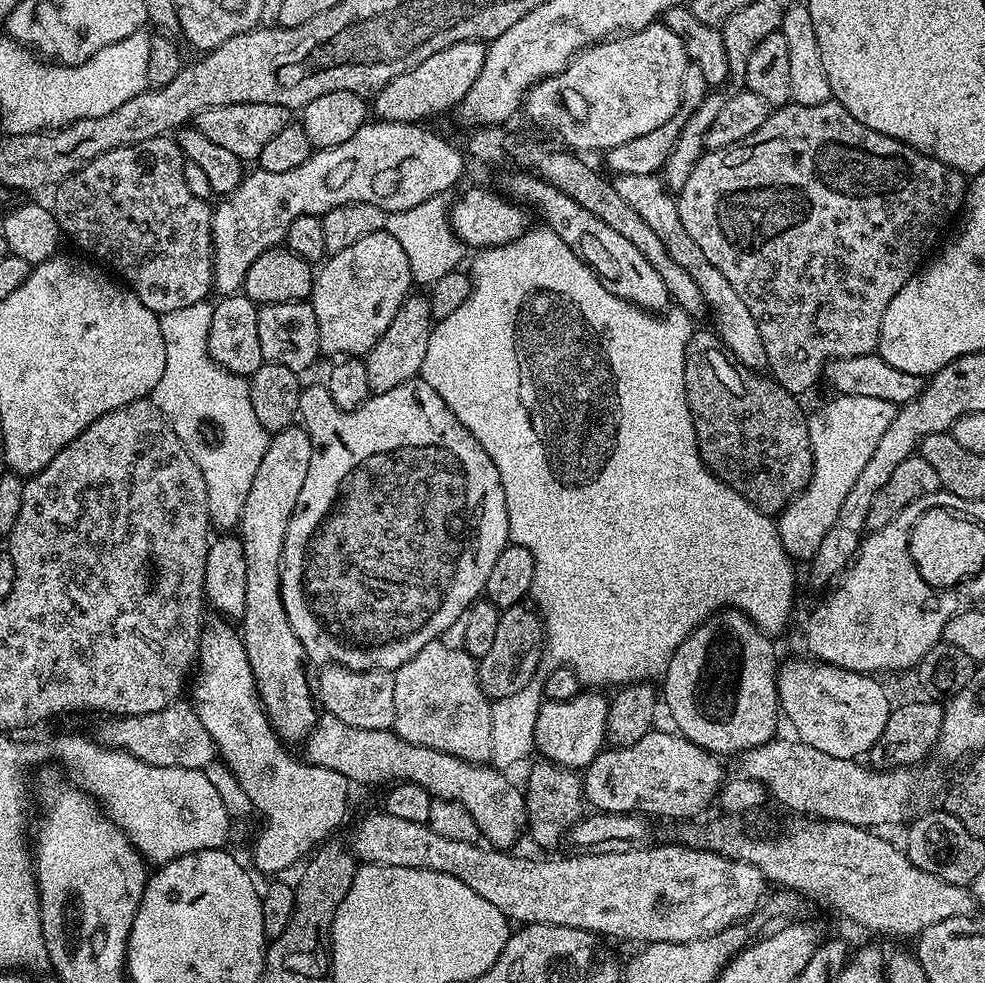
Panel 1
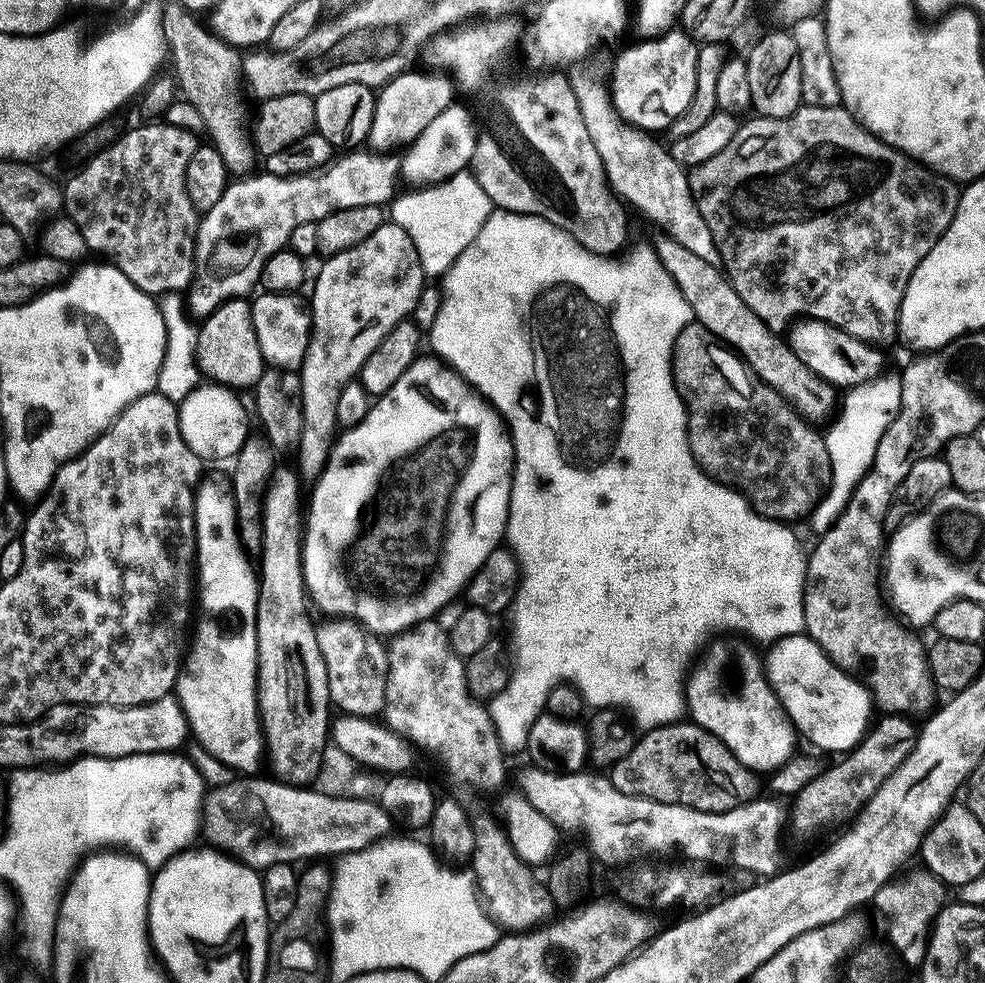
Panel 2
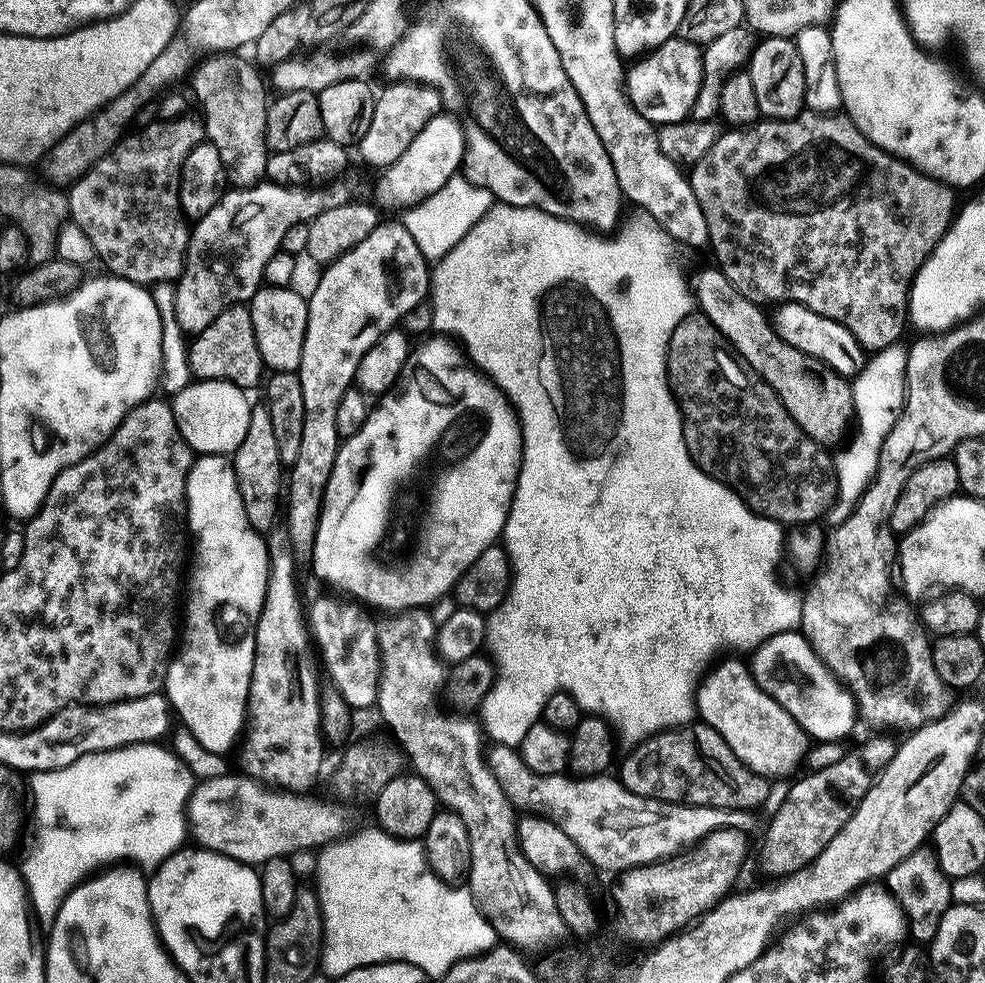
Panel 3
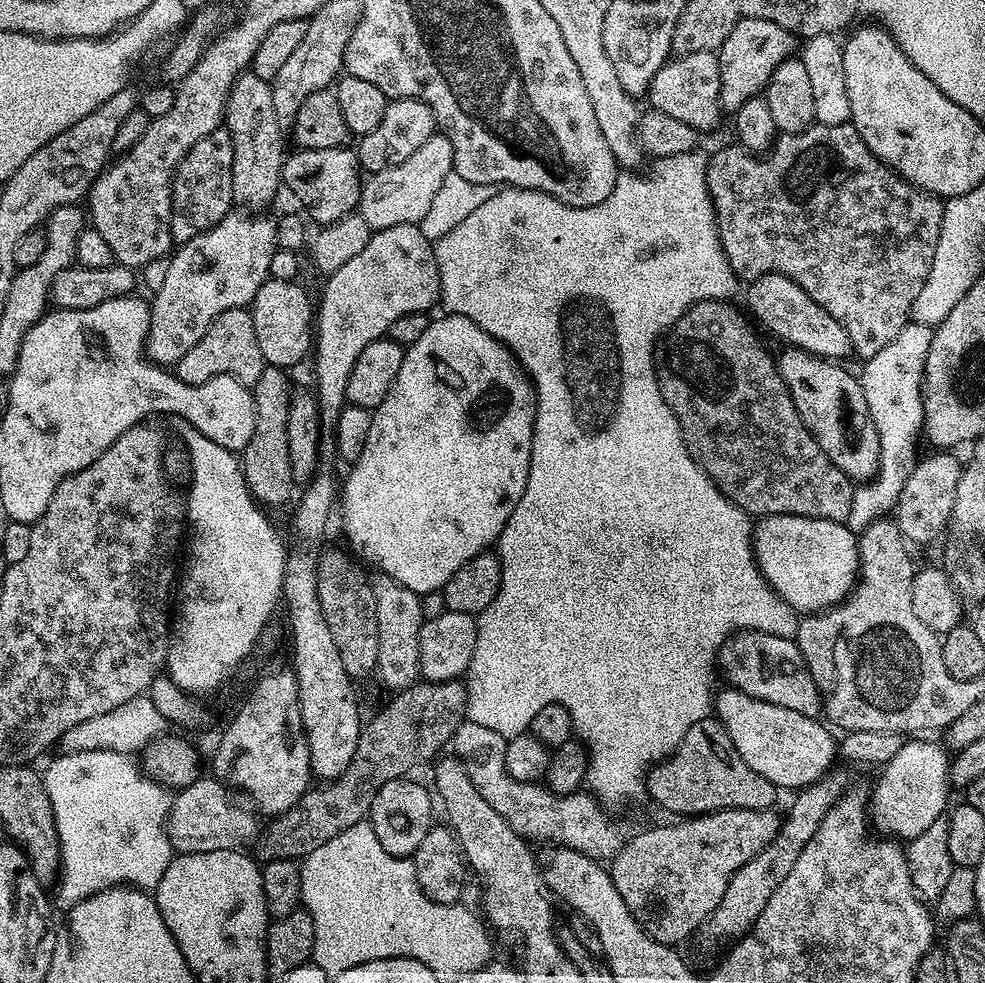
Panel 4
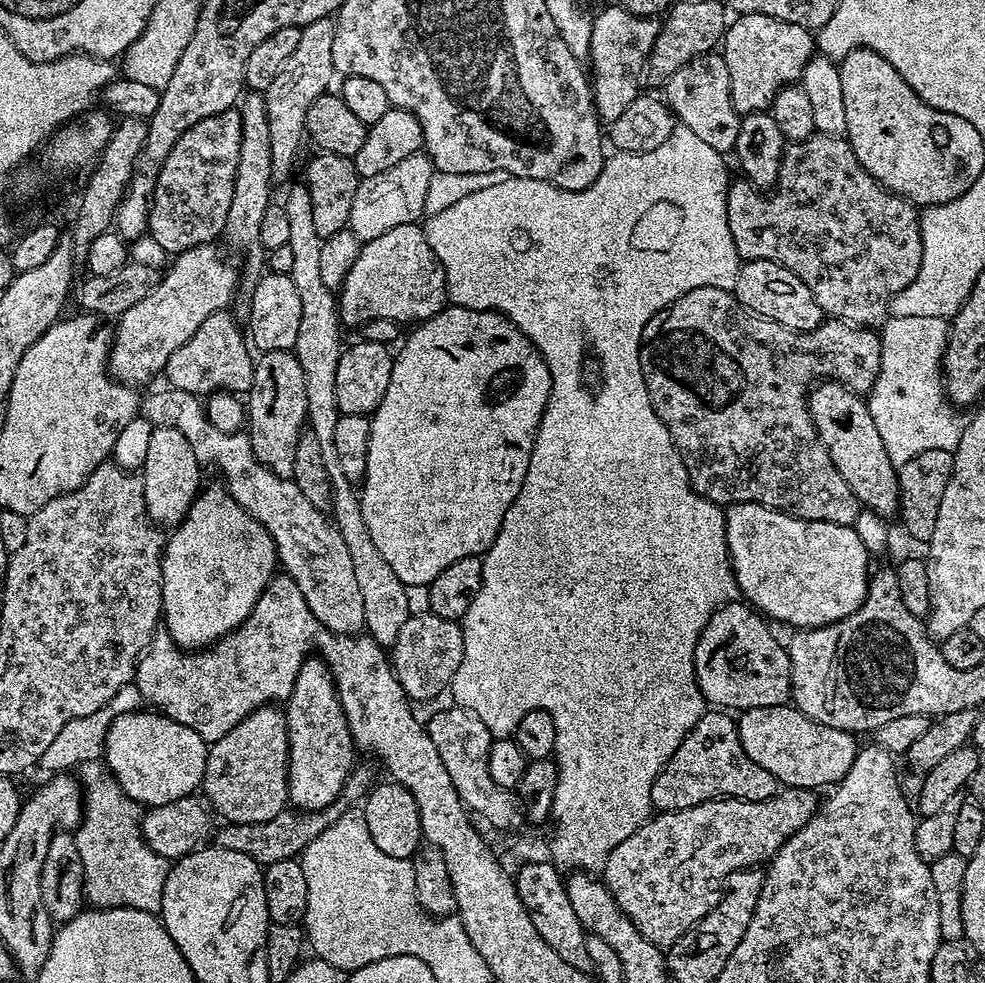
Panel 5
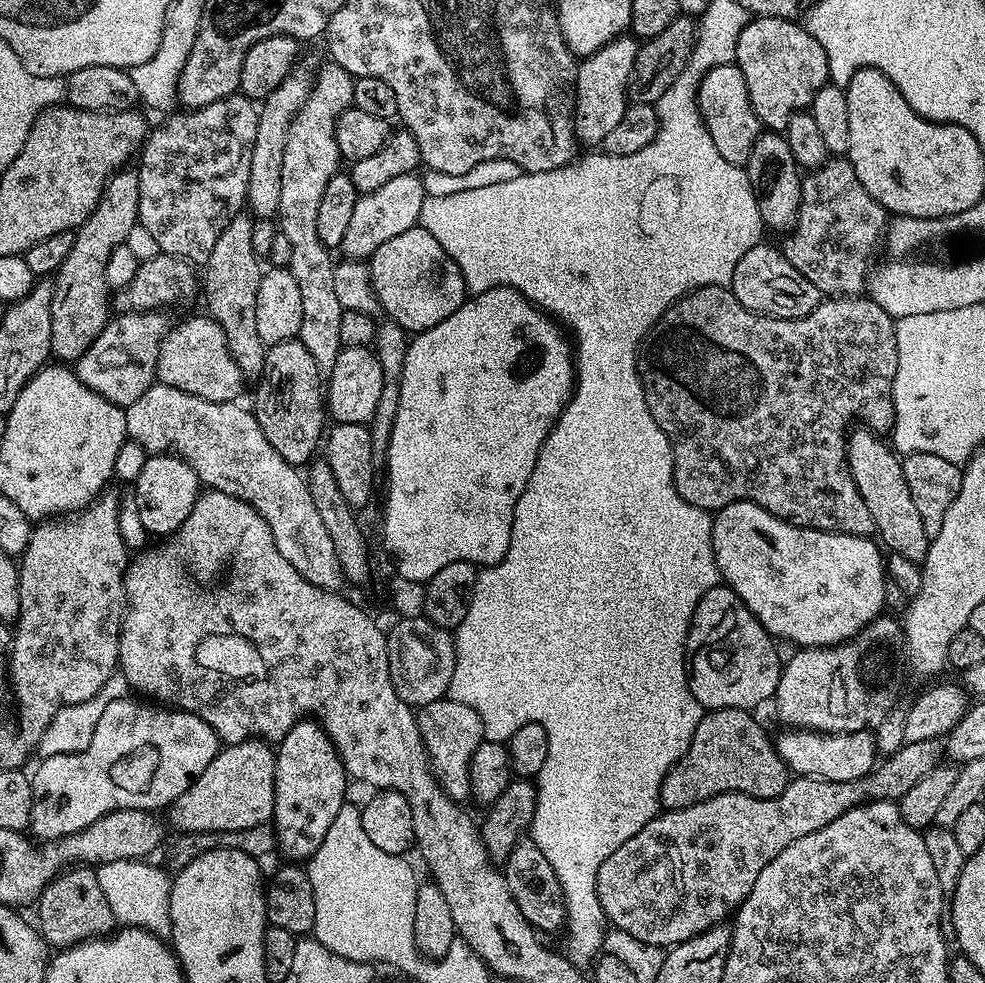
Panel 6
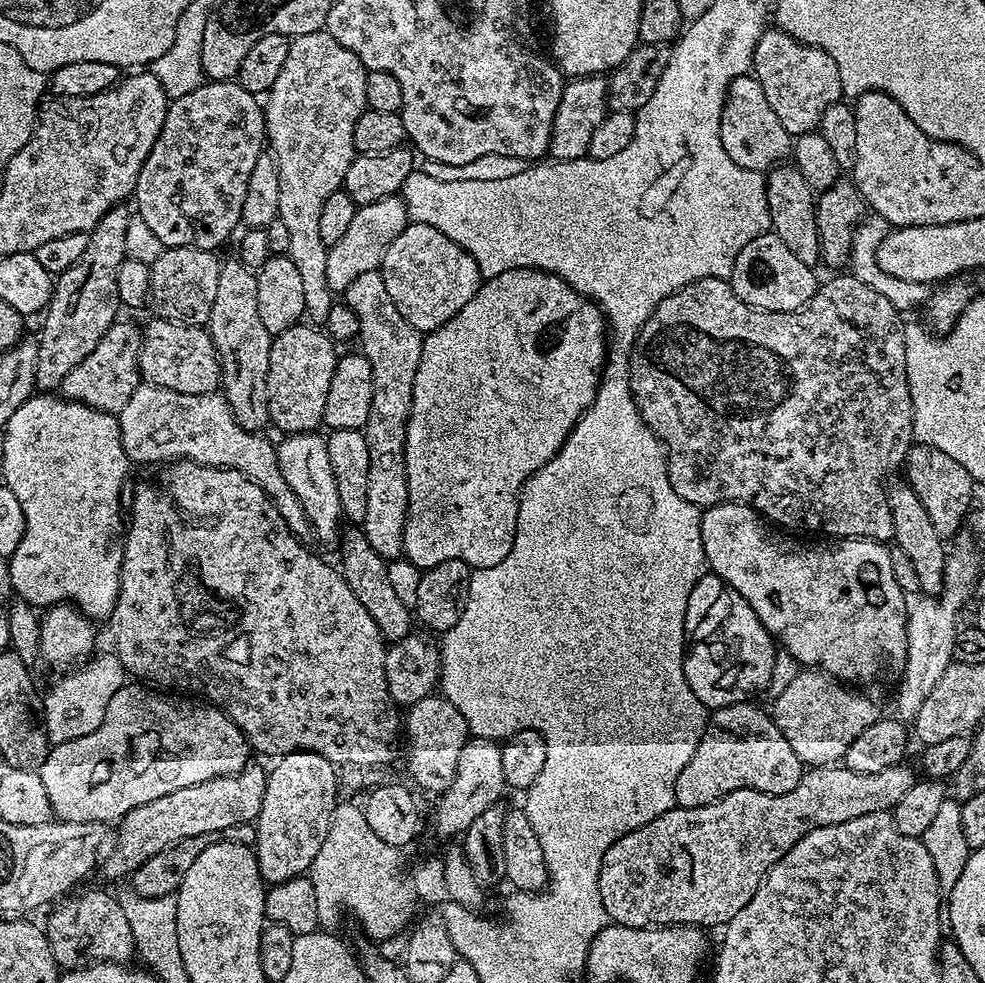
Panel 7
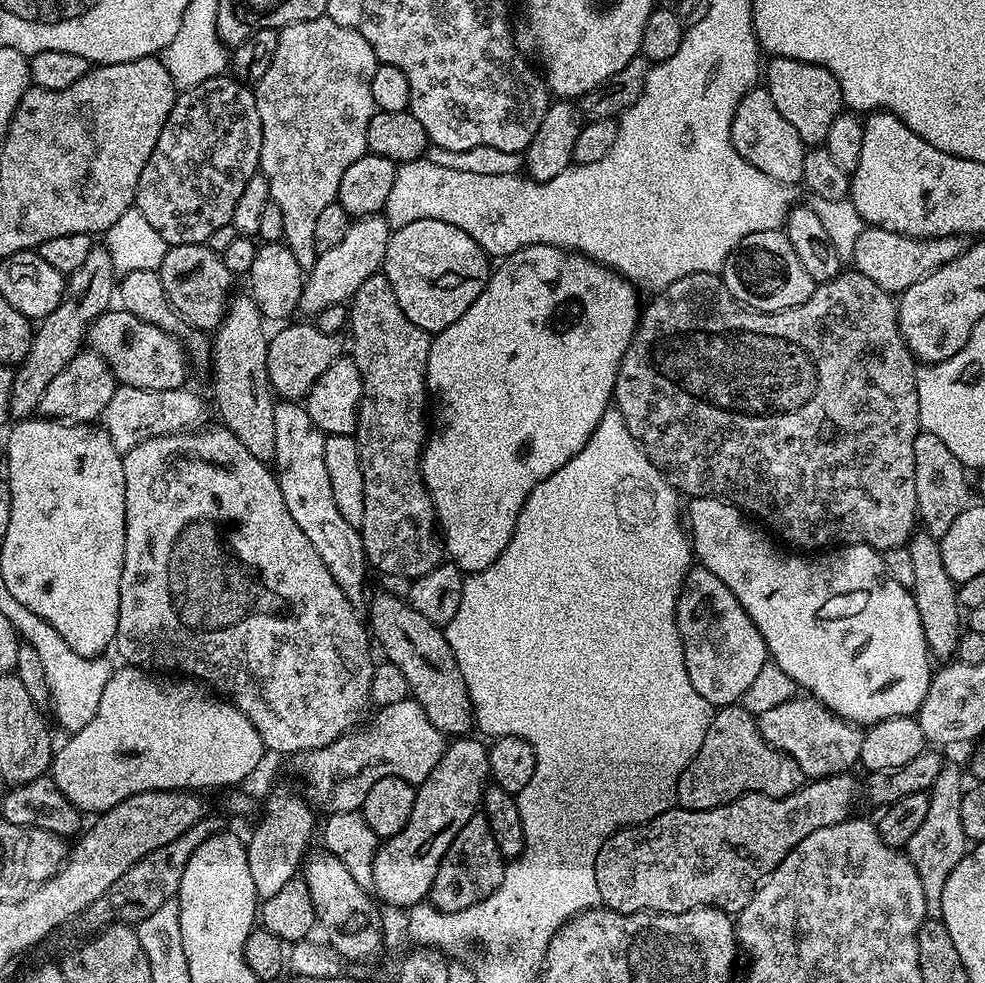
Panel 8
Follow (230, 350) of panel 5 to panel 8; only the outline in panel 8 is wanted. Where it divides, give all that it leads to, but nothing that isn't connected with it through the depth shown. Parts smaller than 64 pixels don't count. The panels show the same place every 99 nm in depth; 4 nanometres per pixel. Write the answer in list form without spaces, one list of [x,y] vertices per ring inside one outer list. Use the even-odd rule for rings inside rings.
[[[109,310],[89,325],[86,344],[112,367],[120,384],[134,386],[138,390],[174,390],[185,387],[184,379],[190,369],[185,345],[176,340],[179,339],[173,333],[150,326],[150,322],[142,322],[142,318],[134,318],[134,314]]]

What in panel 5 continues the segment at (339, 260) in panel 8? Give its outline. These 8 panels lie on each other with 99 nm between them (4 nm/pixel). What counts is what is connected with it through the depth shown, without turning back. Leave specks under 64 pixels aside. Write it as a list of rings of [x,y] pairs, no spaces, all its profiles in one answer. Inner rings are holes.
[[[417,154],[398,162],[374,178],[361,179],[358,194],[354,194],[354,207],[350,209],[347,231],[353,232],[357,240],[367,242],[394,230],[394,226],[414,224],[425,215],[427,187],[434,169],[427,155]]]

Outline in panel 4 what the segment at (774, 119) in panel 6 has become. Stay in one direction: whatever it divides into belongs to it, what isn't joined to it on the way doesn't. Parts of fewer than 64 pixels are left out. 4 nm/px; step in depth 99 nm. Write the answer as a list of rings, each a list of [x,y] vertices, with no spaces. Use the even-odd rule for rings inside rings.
[[[741,18],[730,30],[730,38],[722,42],[720,57],[720,107],[725,113],[734,114],[750,98],[761,95],[767,89],[774,70],[798,48],[797,37],[774,22],[762,18]]]

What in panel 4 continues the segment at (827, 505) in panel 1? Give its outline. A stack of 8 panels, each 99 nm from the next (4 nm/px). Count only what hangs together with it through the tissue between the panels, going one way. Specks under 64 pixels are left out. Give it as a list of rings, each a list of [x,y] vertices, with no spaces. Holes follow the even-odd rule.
[[[909,322],[905,324],[890,342],[874,354],[863,365],[864,373],[858,379],[866,394],[866,406],[870,410],[870,418],[878,430],[880,443],[880,471],[875,477],[861,483],[852,494],[852,509],[847,518],[849,530],[854,533],[863,532],[866,526],[881,519],[880,504],[895,505],[896,494],[902,490],[905,476],[914,470],[918,453],[916,439],[919,441],[924,427],[924,363],[930,350],[933,329],[926,324]]]

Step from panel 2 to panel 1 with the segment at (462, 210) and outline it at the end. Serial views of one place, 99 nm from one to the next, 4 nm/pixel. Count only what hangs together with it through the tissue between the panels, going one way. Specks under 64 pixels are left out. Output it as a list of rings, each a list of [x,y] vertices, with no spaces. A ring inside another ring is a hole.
[[[443,195],[432,196],[410,210],[389,212],[386,216],[386,231],[394,238],[398,238],[398,242],[402,245],[402,250],[406,250],[406,258],[410,258],[412,279],[417,285],[431,286],[438,282],[443,275],[459,269],[462,264],[460,259],[463,258],[464,252],[466,253],[466,245],[456,236],[456,230],[452,226],[449,201],[446,202],[444,199]]]

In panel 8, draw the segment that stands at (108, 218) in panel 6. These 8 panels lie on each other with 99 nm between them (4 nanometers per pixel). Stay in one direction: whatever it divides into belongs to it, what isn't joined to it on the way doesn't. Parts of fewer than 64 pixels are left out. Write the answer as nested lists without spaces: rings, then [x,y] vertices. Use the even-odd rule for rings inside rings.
[[[94,246],[78,270],[69,273],[62,302],[39,323],[33,333],[30,352],[13,373],[9,417],[16,422],[33,417],[39,409],[42,393],[50,381],[64,370],[84,346],[88,327],[109,311],[116,294],[116,272],[107,247]]]

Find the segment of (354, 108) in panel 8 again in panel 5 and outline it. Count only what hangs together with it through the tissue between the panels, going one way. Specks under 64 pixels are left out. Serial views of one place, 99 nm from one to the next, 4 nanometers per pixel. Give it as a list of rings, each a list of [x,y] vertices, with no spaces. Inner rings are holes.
[[[300,186],[286,200],[288,217],[290,218],[290,251],[294,253],[294,266],[291,270],[292,281],[298,290],[298,298],[302,298],[302,326],[298,326],[298,342],[294,349],[298,362],[306,374],[306,396],[308,402],[308,419],[310,430],[318,438],[318,446],[322,449],[322,462],[326,462],[326,474],[330,474],[332,483],[332,511],[336,529],[342,534],[342,542],[346,542],[346,550],[350,550],[350,562],[354,562],[354,574],[358,578],[358,590],[362,590],[364,606],[364,628],[367,635],[374,637],[385,650],[391,649],[398,638],[402,626],[406,626],[410,615],[408,609],[409,589],[390,570],[390,562],[382,558],[370,530],[362,518],[360,497],[353,481],[346,478],[342,465],[338,462],[338,450],[334,447],[334,426],[338,426],[341,416],[338,406],[338,394],[334,386],[334,378],[338,374],[338,362],[342,351],[340,344],[340,309],[333,289],[322,282],[322,246],[318,230],[314,230],[314,210],[310,202],[307,187]]]

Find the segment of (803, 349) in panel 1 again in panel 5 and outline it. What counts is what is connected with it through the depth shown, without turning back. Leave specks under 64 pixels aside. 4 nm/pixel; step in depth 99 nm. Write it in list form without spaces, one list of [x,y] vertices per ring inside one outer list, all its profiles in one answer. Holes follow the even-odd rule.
[[[813,134],[809,140],[804,140],[800,144],[792,144],[784,153],[781,178],[778,187],[771,194],[765,194],[758,190],[744,178],[740,178],[737,184],[735,181],[728,192],[728,224],[732,227],[732,237],[736,242],[736,249],[740,254],[741,261],[769,260],[786,266],[786,270],[798,274],[798,278],[802,278],[802,282],[806,282],[806,286],[810,286],[810,290],[823,312],[829,317],[847,320],[848,323],[857,326],[883,325],[889,315],[892,299],[902,290],[906,290],[906,286],[910,286],[918,278],[920,267],[924,265],[926,259],[926,240],[922,235],[922,220],[920,224],[915,211],[917,212],[917,209],[903,196],[896,196],[889,192],[865,170],[862,162],[858,162],[851,144],[844,136]]]

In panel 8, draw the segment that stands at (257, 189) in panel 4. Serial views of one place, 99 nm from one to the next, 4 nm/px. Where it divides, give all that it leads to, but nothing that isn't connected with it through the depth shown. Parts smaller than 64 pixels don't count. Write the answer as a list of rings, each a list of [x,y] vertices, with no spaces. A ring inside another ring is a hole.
[[[239,294],[233,295],[228,302],[228,312],[224,315],[223,322],[214,329],[214,335],[210,340],[210,347],[212,349],[212,358],[210,361],[210,373],[212,372],[212,396],[216,399],[216,408],[220,411],[219,423],[223,427],[230,430],[230,434],[234,434],[234,438],[238,438],[238,442],[242,442],[242,446],[246,446],[246,450],[250,450],[250,454],[254,454],[254,458],[265,462],[272,462],[275,458],[275,444],[274,444],[274,393],[268,383],[268,367],[266,366],[266,354],[268,353],[269,337],[264,336],[264,324],[266,325],[265,317],[260,315],[258,306],[252,301],[251,295]]]

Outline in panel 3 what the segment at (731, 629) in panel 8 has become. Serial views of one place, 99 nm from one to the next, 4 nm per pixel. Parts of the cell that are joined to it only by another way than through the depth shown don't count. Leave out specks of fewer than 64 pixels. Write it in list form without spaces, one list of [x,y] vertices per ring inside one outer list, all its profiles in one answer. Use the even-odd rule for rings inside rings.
[[[799,630],[783,632],[756,647],[750,656],[750,671],[752,681],[770,694],[813,741],[844,740],[858,724],[855,701],[847,688],[821,662]]]

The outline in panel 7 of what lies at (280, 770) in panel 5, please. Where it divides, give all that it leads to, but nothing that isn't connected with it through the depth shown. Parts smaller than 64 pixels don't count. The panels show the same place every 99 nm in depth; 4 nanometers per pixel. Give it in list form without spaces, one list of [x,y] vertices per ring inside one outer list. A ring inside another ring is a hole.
[[[249,766],[243,772],[237,772],[235,776],[219,776],[210,778],[206,782],[198,782],[194,786],[182,786],[182,790],[174,790],[174,794],[162,794],[162,798],[154,798],[154,802],[146,802],[134,810],[130,810],[118,821],[120,828],[116,832],[116,845],[108,852],[108,857],[103,857],[104,876],[108,880],[120,880],[131,877],[132,873],[142,866],[154,854],[182,842],[186,838],[194,838],[198,834],[206,834],[208,831],[226,830],[240,825],[247,825],[255,821],[262,806],[262,794],[264,793],[263,771],[259,772],[255,766]]]

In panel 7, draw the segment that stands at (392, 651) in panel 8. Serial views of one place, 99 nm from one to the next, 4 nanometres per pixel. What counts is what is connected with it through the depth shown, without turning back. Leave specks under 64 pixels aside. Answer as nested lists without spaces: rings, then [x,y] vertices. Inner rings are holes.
[[[363,534],[346,538],[344,536],[339,541],[339,546],[340,564],[338,563],[338,571],[344,577],[346,586],[350,586],[350,590],[358,598],[358,602],[362,602],[362,606],[366,606],[370,618],[374,618],[374,622],[385,641],[395,642],[409,635],[413,631],[414,616],[409,605],[404,604],[402,598],[398,598],[398,594],[394,594],[394,586],[390,586],[388,564],[384,557],[378,555],[368,545],[368,540]]]

